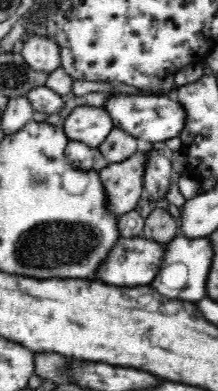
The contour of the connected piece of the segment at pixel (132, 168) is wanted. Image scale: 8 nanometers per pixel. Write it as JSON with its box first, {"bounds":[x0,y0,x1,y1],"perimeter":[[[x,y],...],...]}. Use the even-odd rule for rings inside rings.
{"bounds":[98,147,147,217],"perimeter":[[[139,147],[132,158],[122,163],[108,164],[98,172],[106,190],[106,206],[110,214],[116,217],[135,210],[140,202],[144,167],[147,163],[144,150],[145,148]]]}

